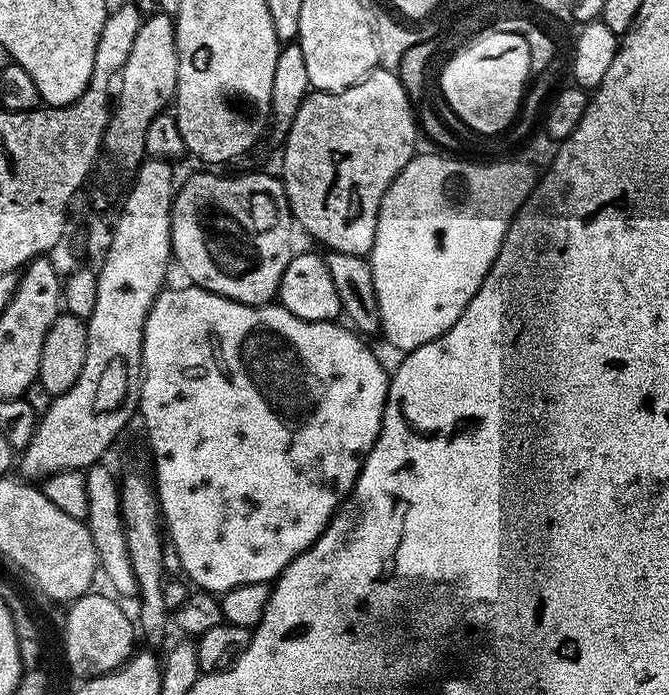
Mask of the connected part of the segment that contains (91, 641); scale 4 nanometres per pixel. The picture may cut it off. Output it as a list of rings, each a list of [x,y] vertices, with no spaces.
[[[96,590],[89,591],[87,596],[79,596],[71,601],[69,608],[72,609],[64,620],[64,656],[68,659],[69,670],[79,678],[113,672],[131,658],[137,647],[138,632],[133,617],[131,620],[115,604],[117,601],[111,595],[108,596],[99,596]]]

